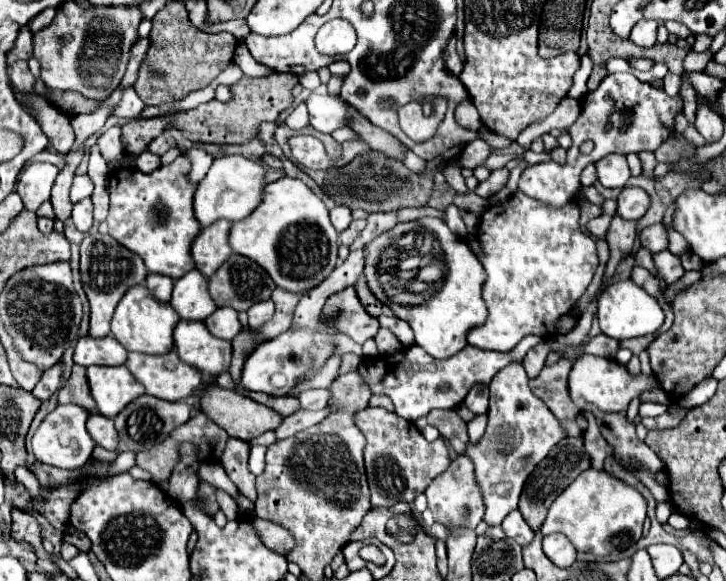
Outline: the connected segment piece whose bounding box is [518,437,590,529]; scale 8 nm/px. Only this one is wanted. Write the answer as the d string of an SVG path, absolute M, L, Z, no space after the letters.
M566 437L562 439L552 451L550 455L534 469L534 473L528 477L526 485L524 485L524 491L520 495L520 513L522 517L526 519L526 523L532 527L532 529L540 529L540 525L544 523L544 517L550 509L550 505L554 503L554 499L582 473L590 467L590 457L584 453L584 447L582 447L582 437Z

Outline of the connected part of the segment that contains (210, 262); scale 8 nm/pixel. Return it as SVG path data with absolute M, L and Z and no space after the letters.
M218 219L210 227L200 229L196 239L190 245L192 259L196 263L196 269L204 275L210 277L226 257L230 257L232 249L228 245L228 231L230 231L230 221Z

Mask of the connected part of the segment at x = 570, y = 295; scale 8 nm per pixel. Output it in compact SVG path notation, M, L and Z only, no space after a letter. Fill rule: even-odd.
M516 191L508 201L500 205L492 205L482 215L478 227L478 239L484 249L484 257L480 259L486 271L486 281L482 285L482 299L488 307L488 317L486 323L468 331L470 345L490 351L512 351L526 335L540 335L540 337L556 335L554 321L576 305L576 301L584 295L586 287L590 285L598 267L596 243L594 239L590 239L580 231L578 217L580 211L577 203L561 208L544 207L539 201L521 191Z

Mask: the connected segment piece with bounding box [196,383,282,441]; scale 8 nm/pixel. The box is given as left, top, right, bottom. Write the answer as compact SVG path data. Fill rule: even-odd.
M216 383L206 385L204 389L200 389L200 393L196 393L196 397L200 401L200 411L206 417L210 417L216 425L226 429L226 433L230 437L236 437L236 439L242 439L242 441L250 441L250 439L266 433L266 431L272 431L282 421L282 417L278 413L274 413L274 409L270 409L270 407L266 407L262 403L256 403L254 399L244 397L234 389L224 389L224 387L216 385Z

